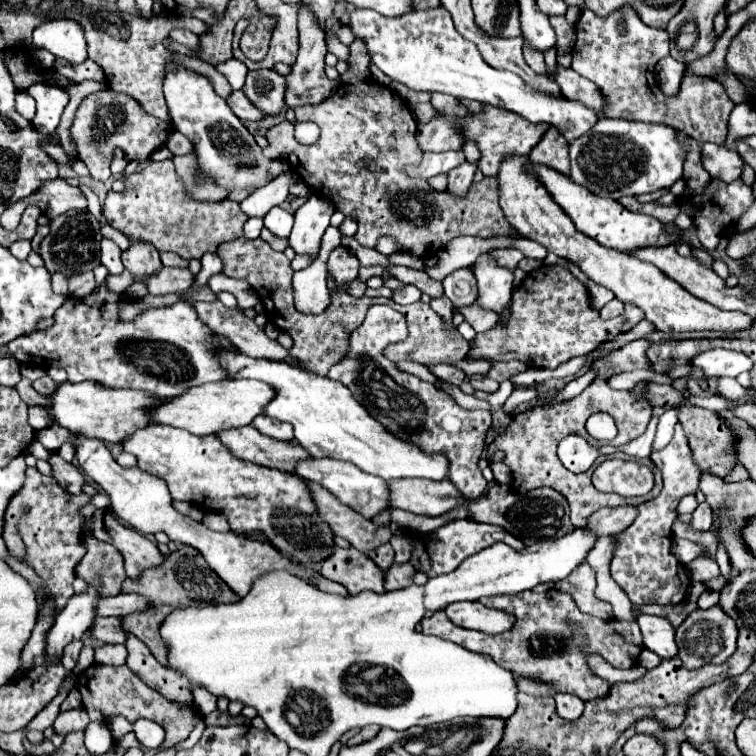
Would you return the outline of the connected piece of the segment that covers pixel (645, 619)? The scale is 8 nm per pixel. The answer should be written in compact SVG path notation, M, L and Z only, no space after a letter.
M640 614L638 618L644 646L652 652L656 652L660 658L674 658L678 654L678 646L674 640L676 630L666 618L660 616L646 616Z

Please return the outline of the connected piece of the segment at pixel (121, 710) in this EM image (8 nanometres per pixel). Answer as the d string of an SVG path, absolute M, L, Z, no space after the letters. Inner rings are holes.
M92 664L86 672L78 676L78 692L82 694L82 704L90 716L90 720L106 722L108 718L122 714L130 722L136 722L138 718L148 718L158 722L166 730L166 738L160 746L160 750L176 746L184 742L194 726L198 724L198 714L194 708L180 708L178 704L166 700L160 692L146 686L128 666L104 666L104 664Z

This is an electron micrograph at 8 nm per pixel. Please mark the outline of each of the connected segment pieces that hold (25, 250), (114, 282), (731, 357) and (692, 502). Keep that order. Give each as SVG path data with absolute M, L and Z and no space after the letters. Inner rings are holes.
M16 240L16 242L12 242L10 246L8 246L8 250L16 256L16 258L20 258L20 260L26 260L26 256L30 254L30 240Z
M122 272L120 276L108 274L106 278L108 278L108 280L106 280L108 290L110 290L110 292L116 292L116 294L122 294L122 292L132 284L132 276L130 276L128 272Z
M716 348L716 350L708 350L704 354L698 354L690 364L700 366L706 376L716 376L716 378L720 378L720 376L736 378L738 374L748 372L754 366L746 354L724 350L724 348Z
M692 492L692 494L688 494L688 496L684 496L684 498L680 500L680 504L678 504L678 514L694 512L696 506L698 506L698 502L696 502L696 494Z

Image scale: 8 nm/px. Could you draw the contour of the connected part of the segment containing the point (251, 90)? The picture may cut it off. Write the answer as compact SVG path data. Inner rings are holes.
M274 70L248 72L244 92L268 116L276 116L284 106L284 76Z

